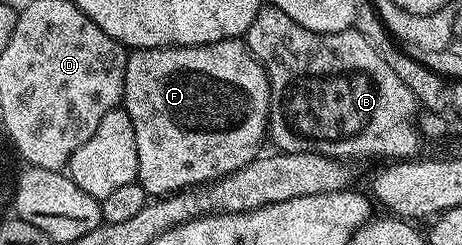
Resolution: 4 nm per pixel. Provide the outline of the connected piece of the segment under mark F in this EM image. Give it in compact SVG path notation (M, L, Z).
M242 39L222 40L212 44L202 44L192 48L137 48L128 55L125 66L125 86L121 106L129 114L129 122L133 122L133 134L137 134L137 162L139 163L138 183L147 191L148 197L158 198L180 192L182 188L193 188L197 184L209 184L219 180L233 170L245 166L260 155L259 148L265 144L267 136L267 115L269 114L269 82L267 71L259 60L248 50Z

